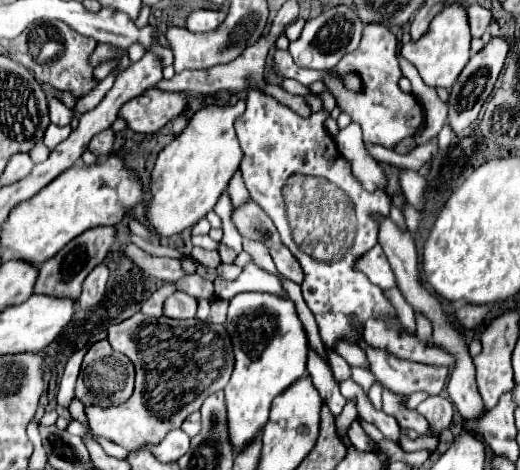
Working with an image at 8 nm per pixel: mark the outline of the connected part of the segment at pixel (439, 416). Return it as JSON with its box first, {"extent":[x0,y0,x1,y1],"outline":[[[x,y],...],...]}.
{"extent":[418,395,454,433],"outline":[[[436,395],[436,397],[428,397],[424,403],[420,403],[418,413],[430,421],[430,425],[436,433],[440,433],[444,427],[448,427],[452,423],[454,407],[448,401],[448,397]]]}

